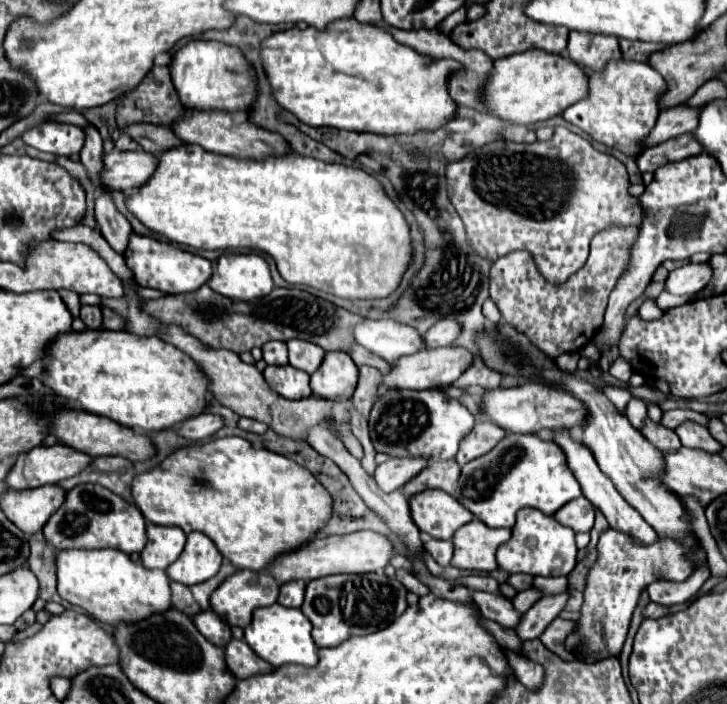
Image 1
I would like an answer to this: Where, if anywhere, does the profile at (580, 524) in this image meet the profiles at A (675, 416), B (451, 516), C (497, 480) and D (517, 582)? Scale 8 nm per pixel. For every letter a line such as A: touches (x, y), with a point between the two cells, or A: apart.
A: apart
B: apart
C: touches (567, 503)
D: apart

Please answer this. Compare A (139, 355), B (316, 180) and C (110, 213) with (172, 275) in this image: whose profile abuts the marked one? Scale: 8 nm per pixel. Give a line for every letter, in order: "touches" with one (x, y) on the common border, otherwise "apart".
A: apart
B: touches (174, 243)
C: touches (127, 244)

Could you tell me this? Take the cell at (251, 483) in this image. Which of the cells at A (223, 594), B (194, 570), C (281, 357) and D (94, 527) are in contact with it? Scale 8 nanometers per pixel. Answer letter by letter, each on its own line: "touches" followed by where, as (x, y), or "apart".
A: touches (251, 569)
B: touches (211, 540)
C: apart
D: touches (140, 511)

